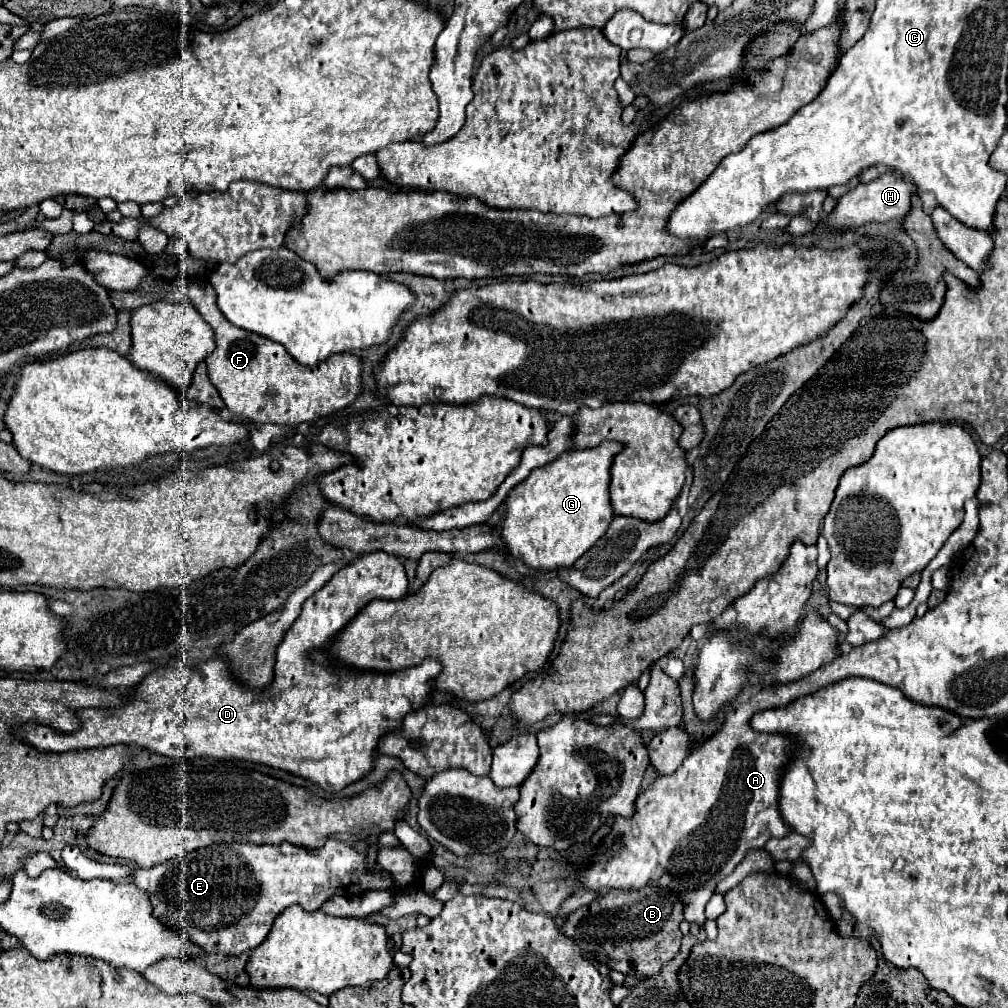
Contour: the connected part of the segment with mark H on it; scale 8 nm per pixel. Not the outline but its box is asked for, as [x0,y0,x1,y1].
[826,169,918,229]

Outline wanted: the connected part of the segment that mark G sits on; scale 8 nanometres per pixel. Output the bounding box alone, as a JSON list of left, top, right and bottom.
[500,441,622,571]

